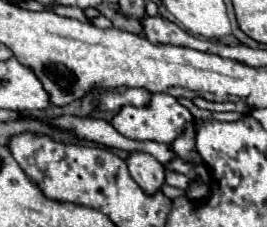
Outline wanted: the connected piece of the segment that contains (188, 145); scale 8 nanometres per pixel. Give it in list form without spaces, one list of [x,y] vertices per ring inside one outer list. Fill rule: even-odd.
[[[188,124],[186,130],[184,130],[184,134],[180,138],[176,138],[170,144],[170,148],[176,152],[176,156],[180,156],[184,160],[192,160],[194,164],[202,162],[200,156],[198,156],[198,152],[196,152],[196,148],[194,148],[194,124]]]

